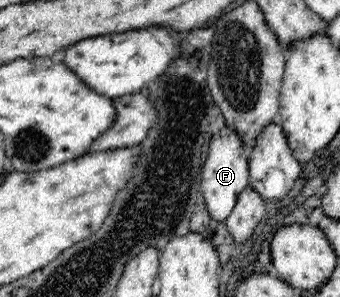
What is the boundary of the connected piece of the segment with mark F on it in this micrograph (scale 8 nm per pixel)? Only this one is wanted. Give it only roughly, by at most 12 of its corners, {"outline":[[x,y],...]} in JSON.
{"outline":[[222,127],[202,168],[211,220],[225,224],[248,186],[248,151]]}

